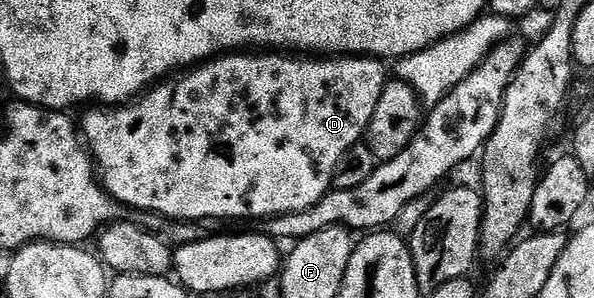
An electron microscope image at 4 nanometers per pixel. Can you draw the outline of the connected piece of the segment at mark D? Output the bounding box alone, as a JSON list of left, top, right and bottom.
[79,53,387,221]

